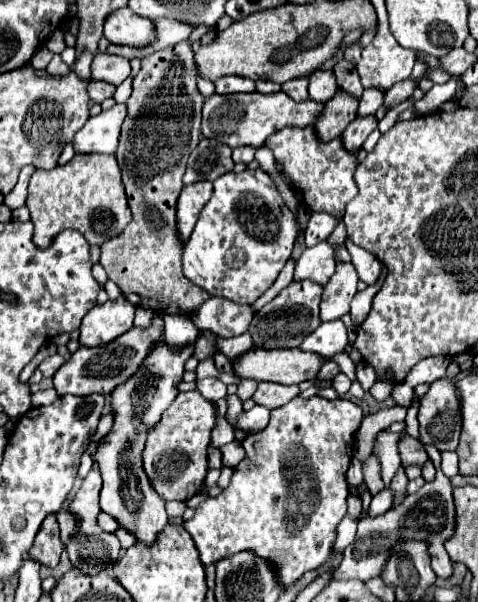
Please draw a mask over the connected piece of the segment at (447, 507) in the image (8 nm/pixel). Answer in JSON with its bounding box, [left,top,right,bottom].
[333,470,455,582]

